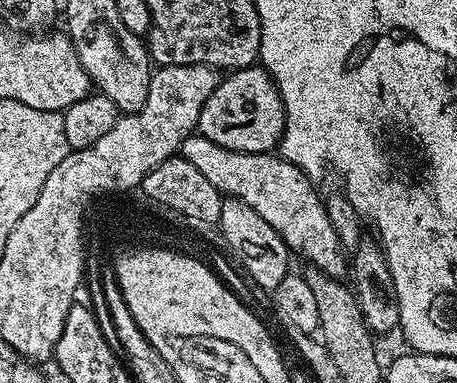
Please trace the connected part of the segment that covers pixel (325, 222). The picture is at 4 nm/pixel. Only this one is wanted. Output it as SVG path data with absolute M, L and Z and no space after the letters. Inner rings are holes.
M190 135L181 145L180 156L195 167L222 193L247 203L251 211L263 215L294 254L306 257L312 268L328 277L341 279L347 273L347 257L338 244L335 228L325 210L325 202L313 190L310 174L269 151L225 149L217 141Z

